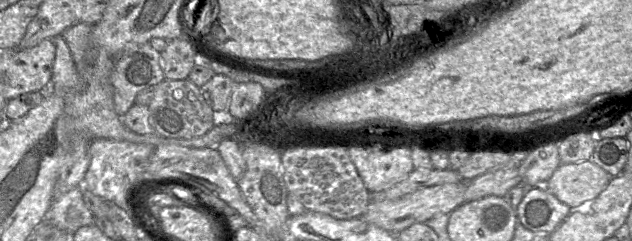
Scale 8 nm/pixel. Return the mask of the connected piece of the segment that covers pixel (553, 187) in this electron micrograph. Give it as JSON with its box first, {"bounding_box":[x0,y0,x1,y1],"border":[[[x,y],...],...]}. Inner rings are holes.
{"bounding_box":[545,160,612,209],"border":[[[590,160],[561,164],[545,184],[545,188],[571,209],[594,200],[612,177]]]}

